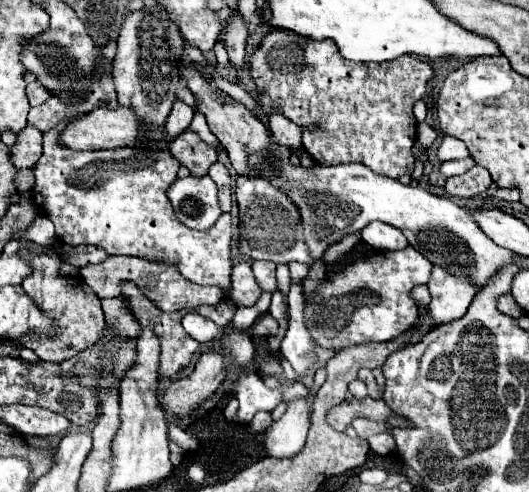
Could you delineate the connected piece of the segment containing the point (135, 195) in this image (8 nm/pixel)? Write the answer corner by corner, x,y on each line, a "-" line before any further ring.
70,113
54,127
54,130
50,130
50,132
44,134
44,152
42,152
40,160
34,166
35,185
32,191
32,197
35,204
42,206
44,212
48,214
48,218
54,222
56,236
64,244
72,244
72,246
78,246
78,244
94,244
98,248
104,248
108,254
126,254
126,256
136,256
136,258
144,258
144,260
152,260
152,262
172,264
172,266
176,266
178,272
182,272
182,276
186,276
186,280
190,280
194,284
202,284
202,286
218,286
218,288
222,288
224,294
230,294
230,272
232,272
232,264
230,264
232,220
230,220
230,214
222,214
218,218
218,222
210,230
206,230
206,232
198,232
198,230
186,228
182,222
178,222
178,218
174,216
172,206
170,206
170,202
166,198
166,190
178,178
176,172
180,168
180,164
174,160
174,156
170,152
164,152
164,150
158,150
158,148
154,148
152,152
148,148
140,148
140,150
138,148
114,148
114,150
96,150
96,152
74,152
70,148
58,146
58,136
64,131
66,124
76,116
76,114

